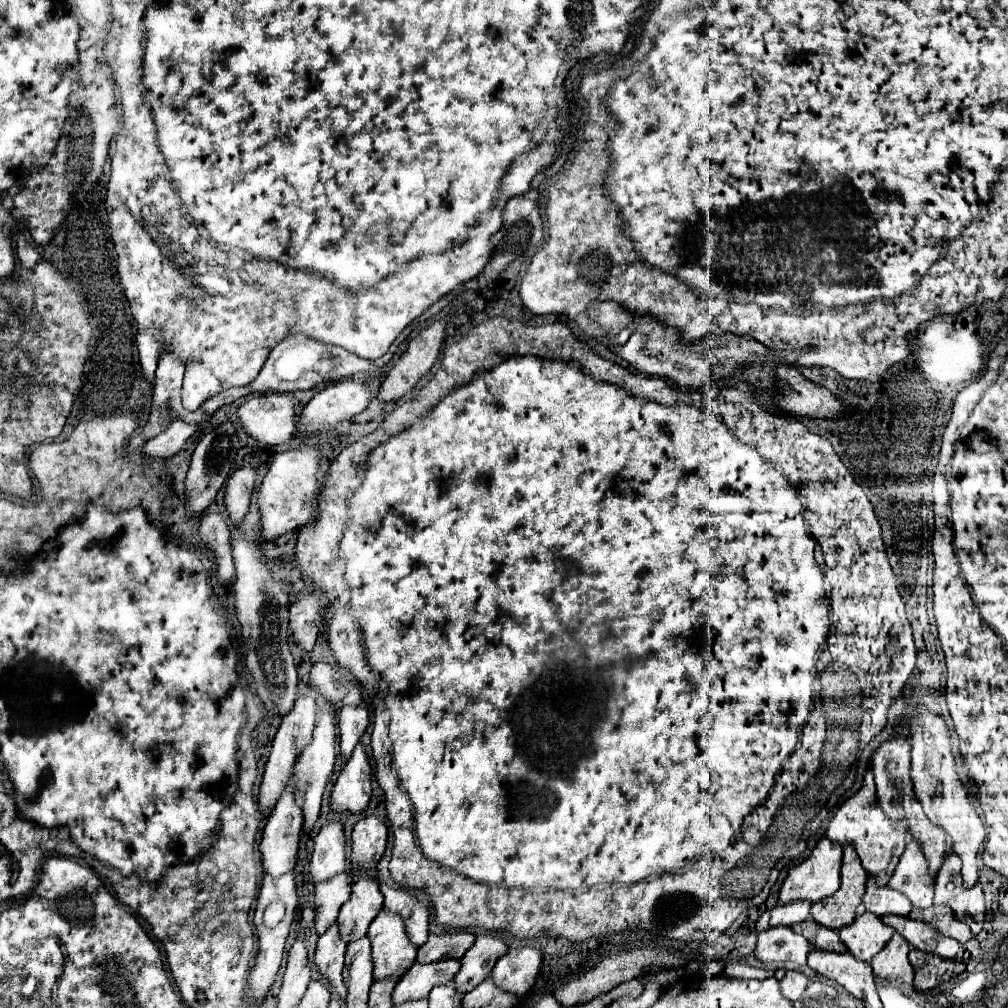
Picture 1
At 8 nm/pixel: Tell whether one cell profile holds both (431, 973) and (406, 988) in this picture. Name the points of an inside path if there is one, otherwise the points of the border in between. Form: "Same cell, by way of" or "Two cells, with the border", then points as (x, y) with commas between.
Same cell, by way of (418, 982)

